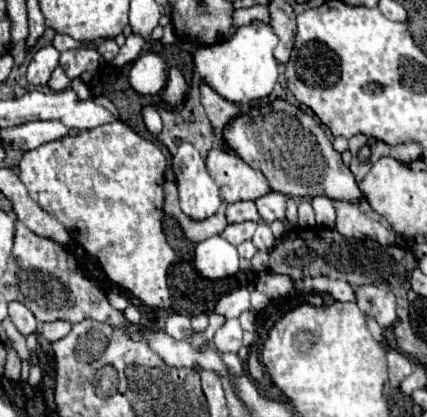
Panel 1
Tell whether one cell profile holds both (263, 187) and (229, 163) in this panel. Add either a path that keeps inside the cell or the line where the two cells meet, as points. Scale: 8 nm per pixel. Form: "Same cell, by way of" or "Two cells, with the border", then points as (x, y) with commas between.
Same cell, by way of (237, 172)

